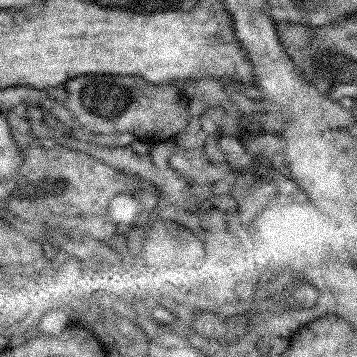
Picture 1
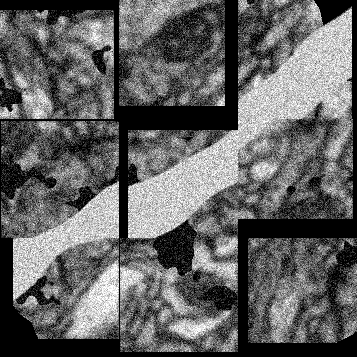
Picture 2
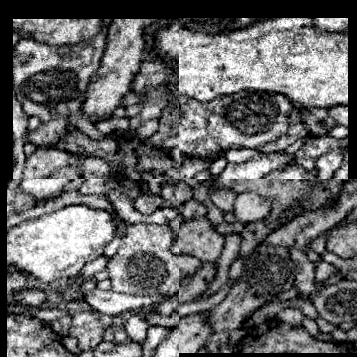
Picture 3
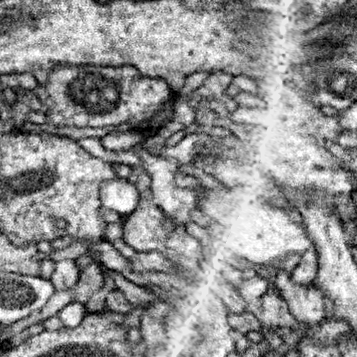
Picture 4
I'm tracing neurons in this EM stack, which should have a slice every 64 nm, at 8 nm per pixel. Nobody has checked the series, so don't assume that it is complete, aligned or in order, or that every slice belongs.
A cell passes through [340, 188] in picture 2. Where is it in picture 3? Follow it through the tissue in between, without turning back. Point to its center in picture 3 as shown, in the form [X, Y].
[304, 272]

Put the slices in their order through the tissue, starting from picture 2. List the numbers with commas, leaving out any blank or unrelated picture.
2, 3, 1, 4

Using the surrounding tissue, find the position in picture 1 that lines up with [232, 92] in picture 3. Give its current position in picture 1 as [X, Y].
[126, 74]

